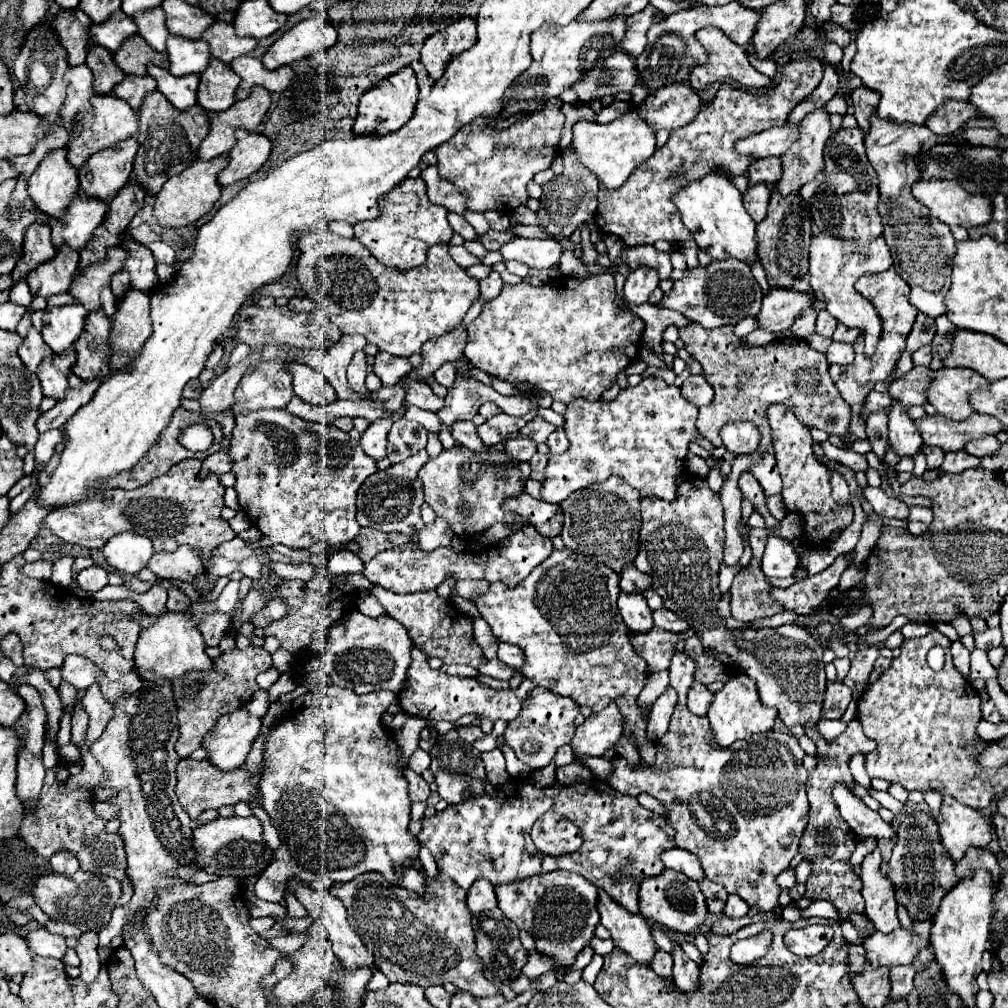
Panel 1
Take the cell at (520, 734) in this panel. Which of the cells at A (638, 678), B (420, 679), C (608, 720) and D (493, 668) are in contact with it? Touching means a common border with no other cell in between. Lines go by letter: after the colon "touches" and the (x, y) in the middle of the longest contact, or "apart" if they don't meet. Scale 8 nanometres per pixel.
A: touches (559, 694)
B: touches (523, 705)
C: touches (572, 735)
D: apart

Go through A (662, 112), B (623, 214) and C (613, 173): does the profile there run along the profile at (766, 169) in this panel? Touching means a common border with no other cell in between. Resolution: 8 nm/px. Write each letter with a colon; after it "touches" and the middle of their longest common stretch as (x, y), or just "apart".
A: apart
B: touches (749, 166)
C: apart

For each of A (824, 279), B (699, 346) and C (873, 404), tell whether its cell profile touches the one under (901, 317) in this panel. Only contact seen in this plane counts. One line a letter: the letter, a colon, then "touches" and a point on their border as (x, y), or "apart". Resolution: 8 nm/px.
A: touches (877, 314)
B: touches (841, 398)
C: touches (864, 401)

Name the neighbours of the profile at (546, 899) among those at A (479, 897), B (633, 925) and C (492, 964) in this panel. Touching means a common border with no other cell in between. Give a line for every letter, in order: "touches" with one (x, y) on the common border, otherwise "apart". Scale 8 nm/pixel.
A: touches (496, 896)
B: touches (597, 907)
C: touches (508, 918)

